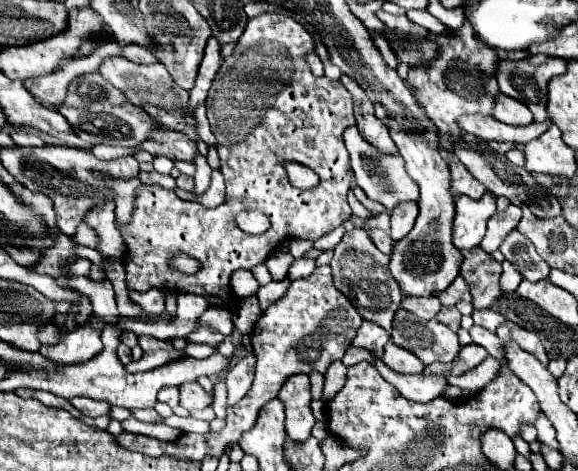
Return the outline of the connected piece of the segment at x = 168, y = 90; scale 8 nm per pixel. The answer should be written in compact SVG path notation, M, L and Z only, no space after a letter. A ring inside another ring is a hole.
M110 57L102 63L100 73L104 75L104 79L108 83L112 83L114 87L118 87L130 103L142 107L146 113L150 113L156 121L160 121L162 125L166 125L168 129L174 131L184 131L192 141L198 141L198 133L196 133L196 117L192 113L184 111L184 105L190 99L190 93L182 87L178 87L172 79L172 75L166 71L166 67L162 63L154 63L154 65L136 65L124 57Z

